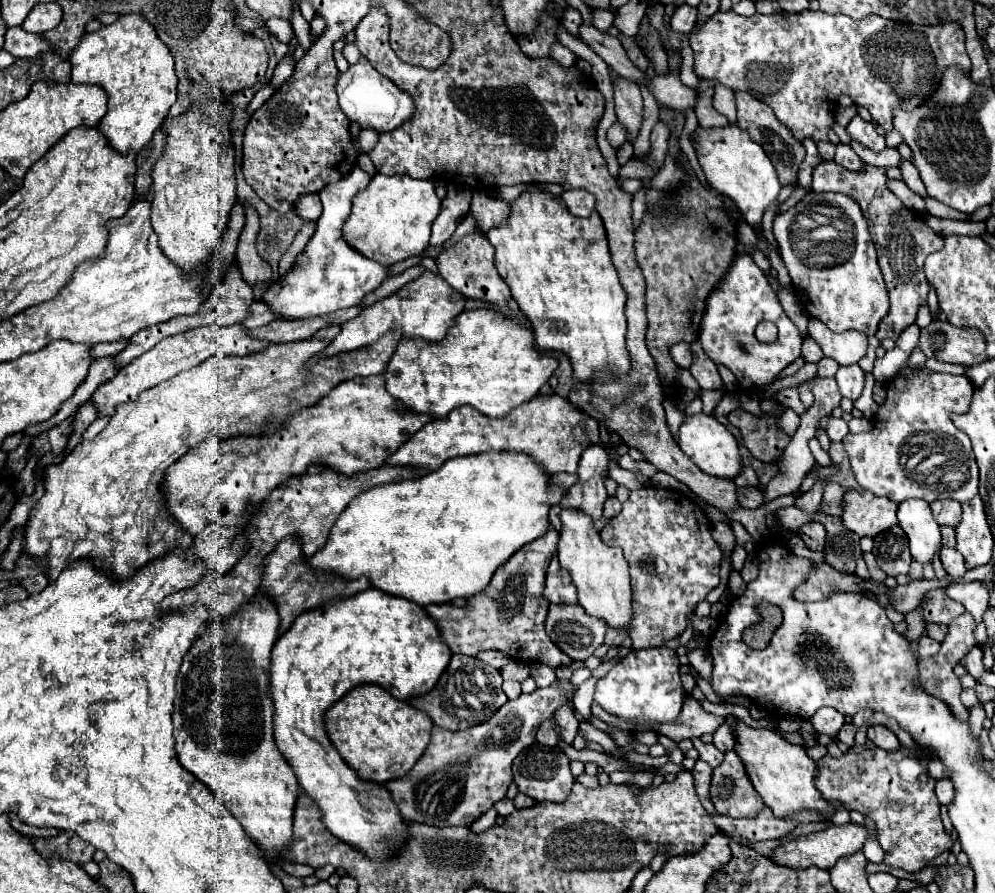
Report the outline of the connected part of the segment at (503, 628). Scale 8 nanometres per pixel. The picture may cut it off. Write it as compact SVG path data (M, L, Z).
M549 524L541 538L525 544L505 564L501 564L489 586L471 596L467 604L459 608L459 614L451 614L451 604L425 608L437 622L437 628L451 652L477 656L483 650L503 650L513 660L521 662L545 662L553 668L571 664L571 658L567 658L567 654L563 654L545 634L545 618L549 610L549 602L543 596L545 570L549 560L557 554L557 542L559 532Z

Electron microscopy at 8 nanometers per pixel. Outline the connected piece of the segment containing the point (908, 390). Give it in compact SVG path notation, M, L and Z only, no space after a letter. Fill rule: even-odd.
M905 364L899 376L887 384L887 400L879 406L873 428L843 438L857 484L893 502L903 502L907 498L921 498L927 502L941 498L957 502L971 500L977 494L979 470L969 438L955 428L951 416L969 410L973 392L975 388L965 376L939 374L925 366L911 368ZM931 454L955 454L955 458L963 454L963 460L959 458L955 464L943 460L939 466L919 470L917 466Z

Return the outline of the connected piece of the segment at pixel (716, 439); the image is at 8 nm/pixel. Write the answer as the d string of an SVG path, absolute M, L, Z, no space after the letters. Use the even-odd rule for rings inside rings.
M685 414L685 420L679 428L679 448L707 474L719 478L735 478L741 470L741 458L737 440L733 434L713 416L713 414Z

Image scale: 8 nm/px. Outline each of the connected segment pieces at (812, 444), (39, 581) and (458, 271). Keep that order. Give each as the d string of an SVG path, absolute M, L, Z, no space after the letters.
M812 438L809 441L809 448L813 454L813 457L815 458L815 461L817 461L819 465L823 467L832 465L828 453L825 450L823 450L817 438Z
M43 574L24 579L21 583L29 594L41 592L49 584L47 576Z
M471 232L465 238L461 238L453 248L441 252L437 256L437 268L441 278L451 288L461 292L465 298L485 300L487 304L495 304L501 308L507 306L511 298L509 286L503 282L503 278L497 274L497 268L495 268L495 248L491 246L491 242L483 232Z

